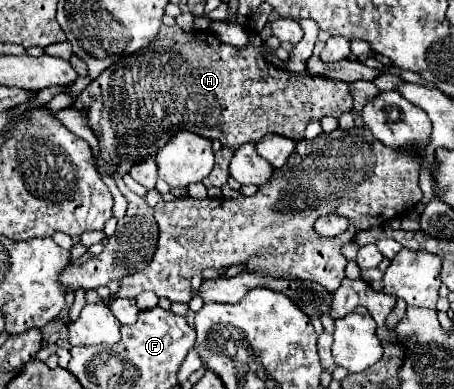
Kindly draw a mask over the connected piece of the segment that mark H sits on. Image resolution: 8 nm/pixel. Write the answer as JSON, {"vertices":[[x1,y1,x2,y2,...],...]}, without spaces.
{"vertices":[[163,26,153,44,109,66,105,72,101,72,101,76,91,80,75,100,75,108,85,108,89,112,89,124,99,138,101,158,95,160,95,166,111,176,111,162,115,162,119,174,123,176,137,160,155,154,165,142,171,140,173,132,179,130,189,130,203,138,219,140,223,146,231,148,239,148,245,142,259,142,269,132,287,136,291,140,301,140,311,120,321,120,325,116,341,118,341,114,353,110,353,98,347,82,319,76,313,78,307,72,291,74,283,68,267,66,261,54,262,45,260,36,249,34,249,42,241,50,223,44,217,36,209,36,209,32,203,30,185,32,179,26]]}

